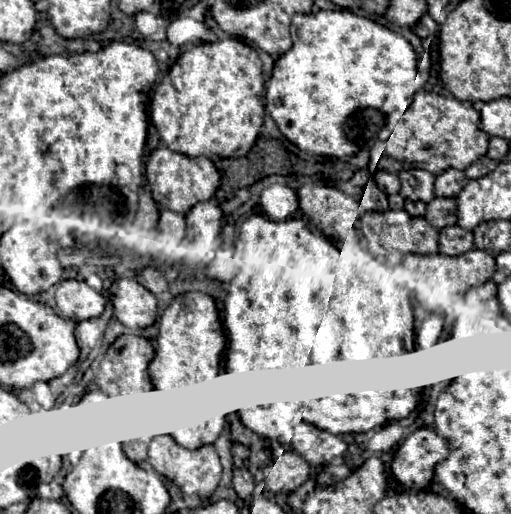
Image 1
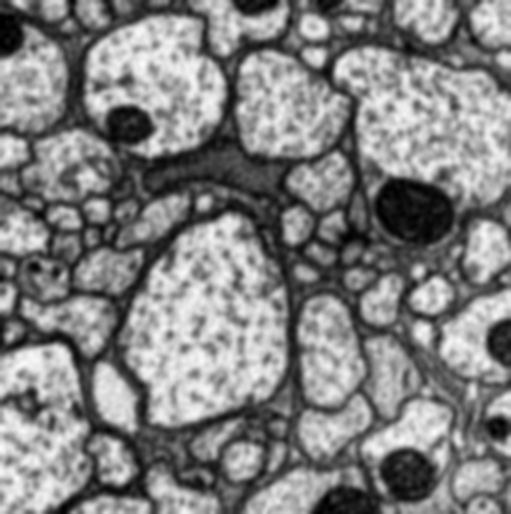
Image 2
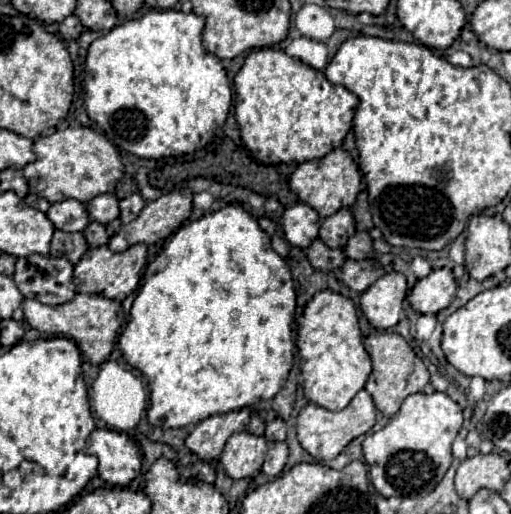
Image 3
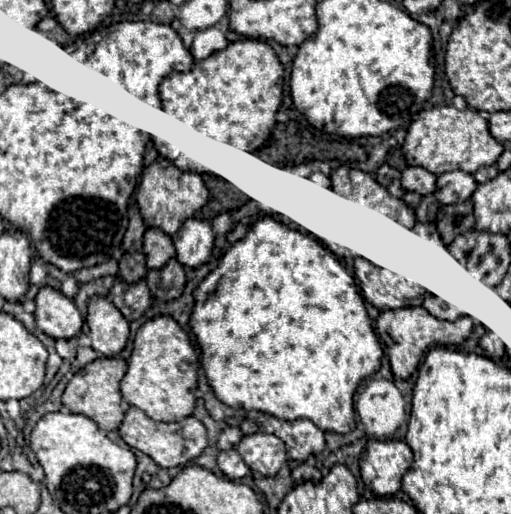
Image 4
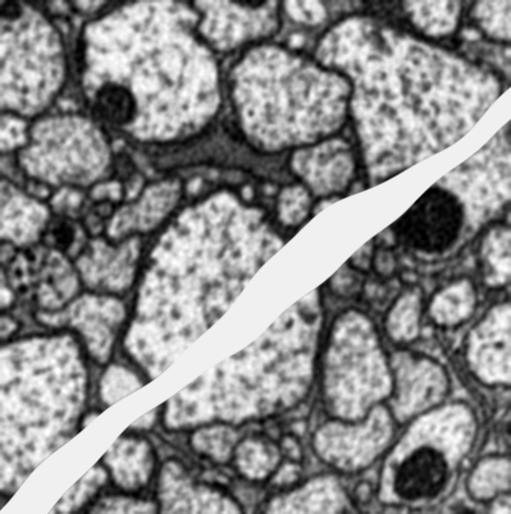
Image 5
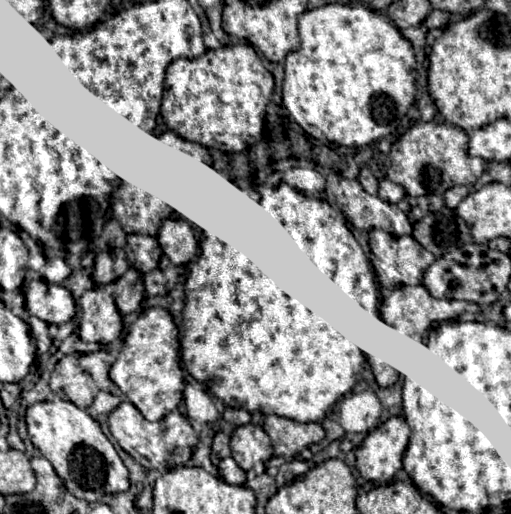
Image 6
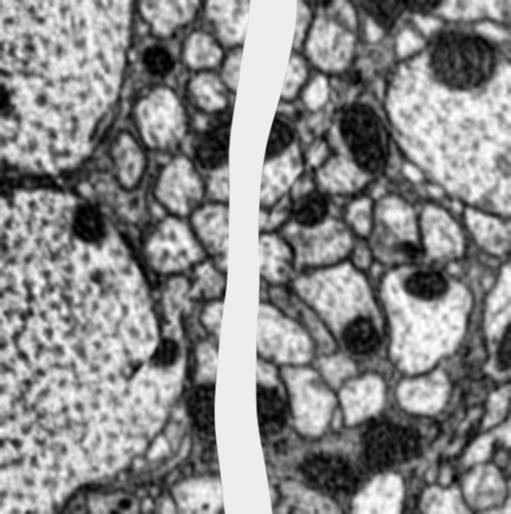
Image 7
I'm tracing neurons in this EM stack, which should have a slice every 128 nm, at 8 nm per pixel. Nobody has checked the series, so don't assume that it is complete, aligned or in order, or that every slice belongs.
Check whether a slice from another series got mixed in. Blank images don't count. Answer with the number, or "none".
7

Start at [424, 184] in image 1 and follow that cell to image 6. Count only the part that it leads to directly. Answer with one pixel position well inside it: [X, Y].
[388, 191]

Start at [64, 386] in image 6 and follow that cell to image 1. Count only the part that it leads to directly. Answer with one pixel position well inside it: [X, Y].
[123, 376]

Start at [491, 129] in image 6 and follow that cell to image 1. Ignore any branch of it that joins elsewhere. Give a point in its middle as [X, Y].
[503, 118]

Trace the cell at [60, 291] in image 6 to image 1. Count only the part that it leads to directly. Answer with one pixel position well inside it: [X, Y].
[78, 301]

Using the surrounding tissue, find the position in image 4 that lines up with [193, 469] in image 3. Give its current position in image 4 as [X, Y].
[314, 473]

